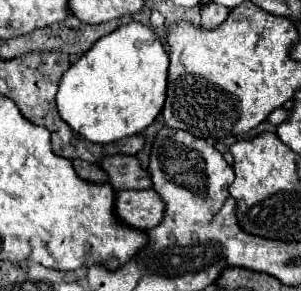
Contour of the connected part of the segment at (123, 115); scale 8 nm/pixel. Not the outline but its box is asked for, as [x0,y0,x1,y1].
[55,22,169,144]

